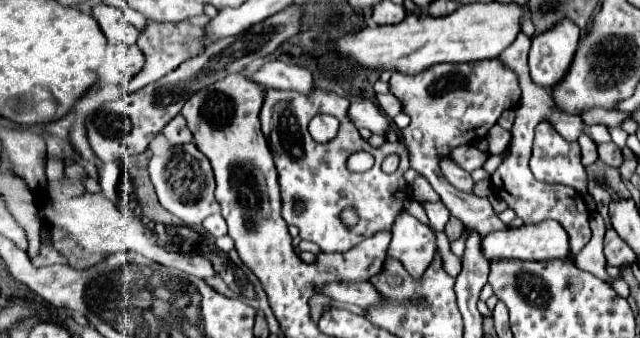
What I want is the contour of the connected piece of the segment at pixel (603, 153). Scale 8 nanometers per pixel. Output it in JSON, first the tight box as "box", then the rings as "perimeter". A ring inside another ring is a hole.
{"box":[596,142,624,168],"perimeter":[[[613,142],[596,143],[596,146],[598,156],[605,164],[615,168],[619,168],[622,165],[624,158],[621,154],[621,149]]]}

